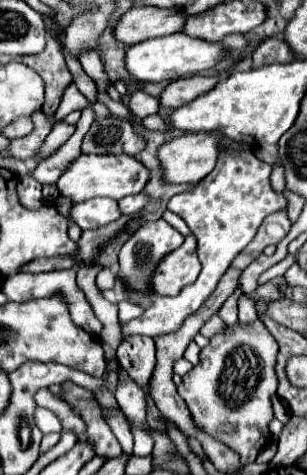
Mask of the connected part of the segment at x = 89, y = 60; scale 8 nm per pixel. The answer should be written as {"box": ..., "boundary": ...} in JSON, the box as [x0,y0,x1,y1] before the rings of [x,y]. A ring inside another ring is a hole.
{"box":[80,51,110,93],"boundary":[[[84,51],[80,55],[80,63],[82,63],[82,69],[86,71],[86,75],[96,83],[96,91],[106,93],[106,89],[110,85],[110,79],[104,71],[104,65],[102,65],[98,53],[96,51]]]}

